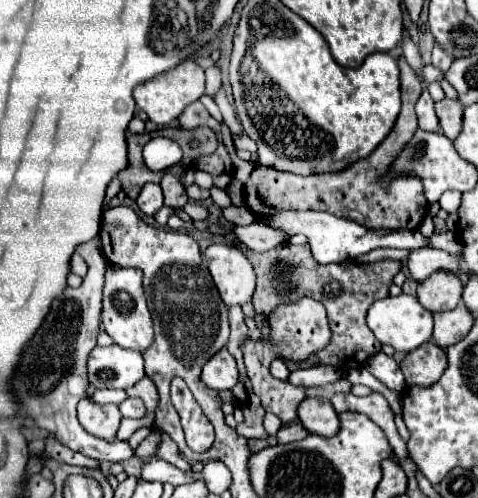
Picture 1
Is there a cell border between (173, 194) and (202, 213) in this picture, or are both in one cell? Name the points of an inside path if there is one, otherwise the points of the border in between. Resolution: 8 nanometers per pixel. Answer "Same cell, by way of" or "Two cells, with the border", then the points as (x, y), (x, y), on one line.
Two cells, with the border (190, 200), (184, 207), (182, 207), (182, 210), (191, 217), (192, 221)

